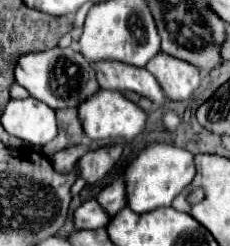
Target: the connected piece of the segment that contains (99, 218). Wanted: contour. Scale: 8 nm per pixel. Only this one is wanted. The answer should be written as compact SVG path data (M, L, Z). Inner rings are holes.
M95 199L85 201L75 211L75 227L77 229L103 229L103 227L107 227L109 221L111 221L111 217L105 215L105 209Z

